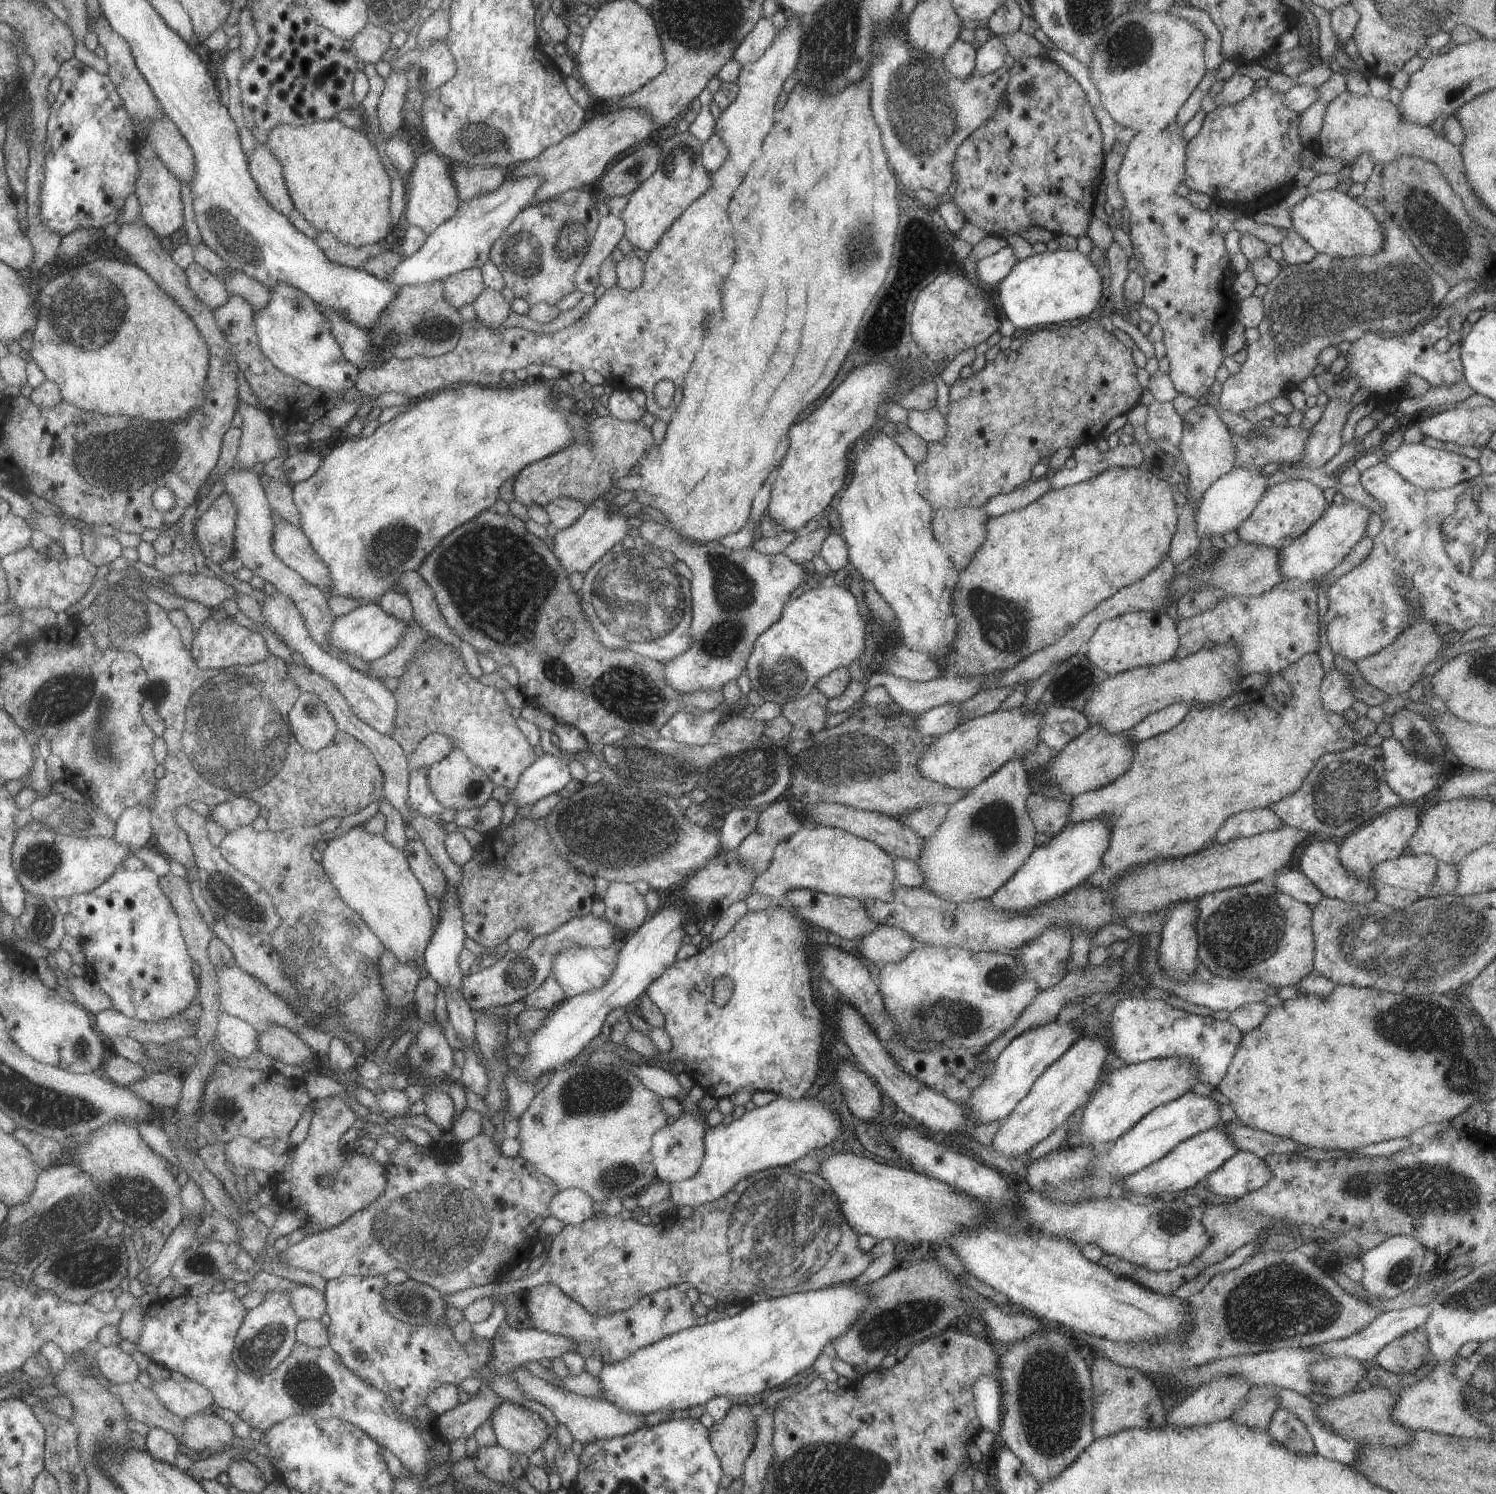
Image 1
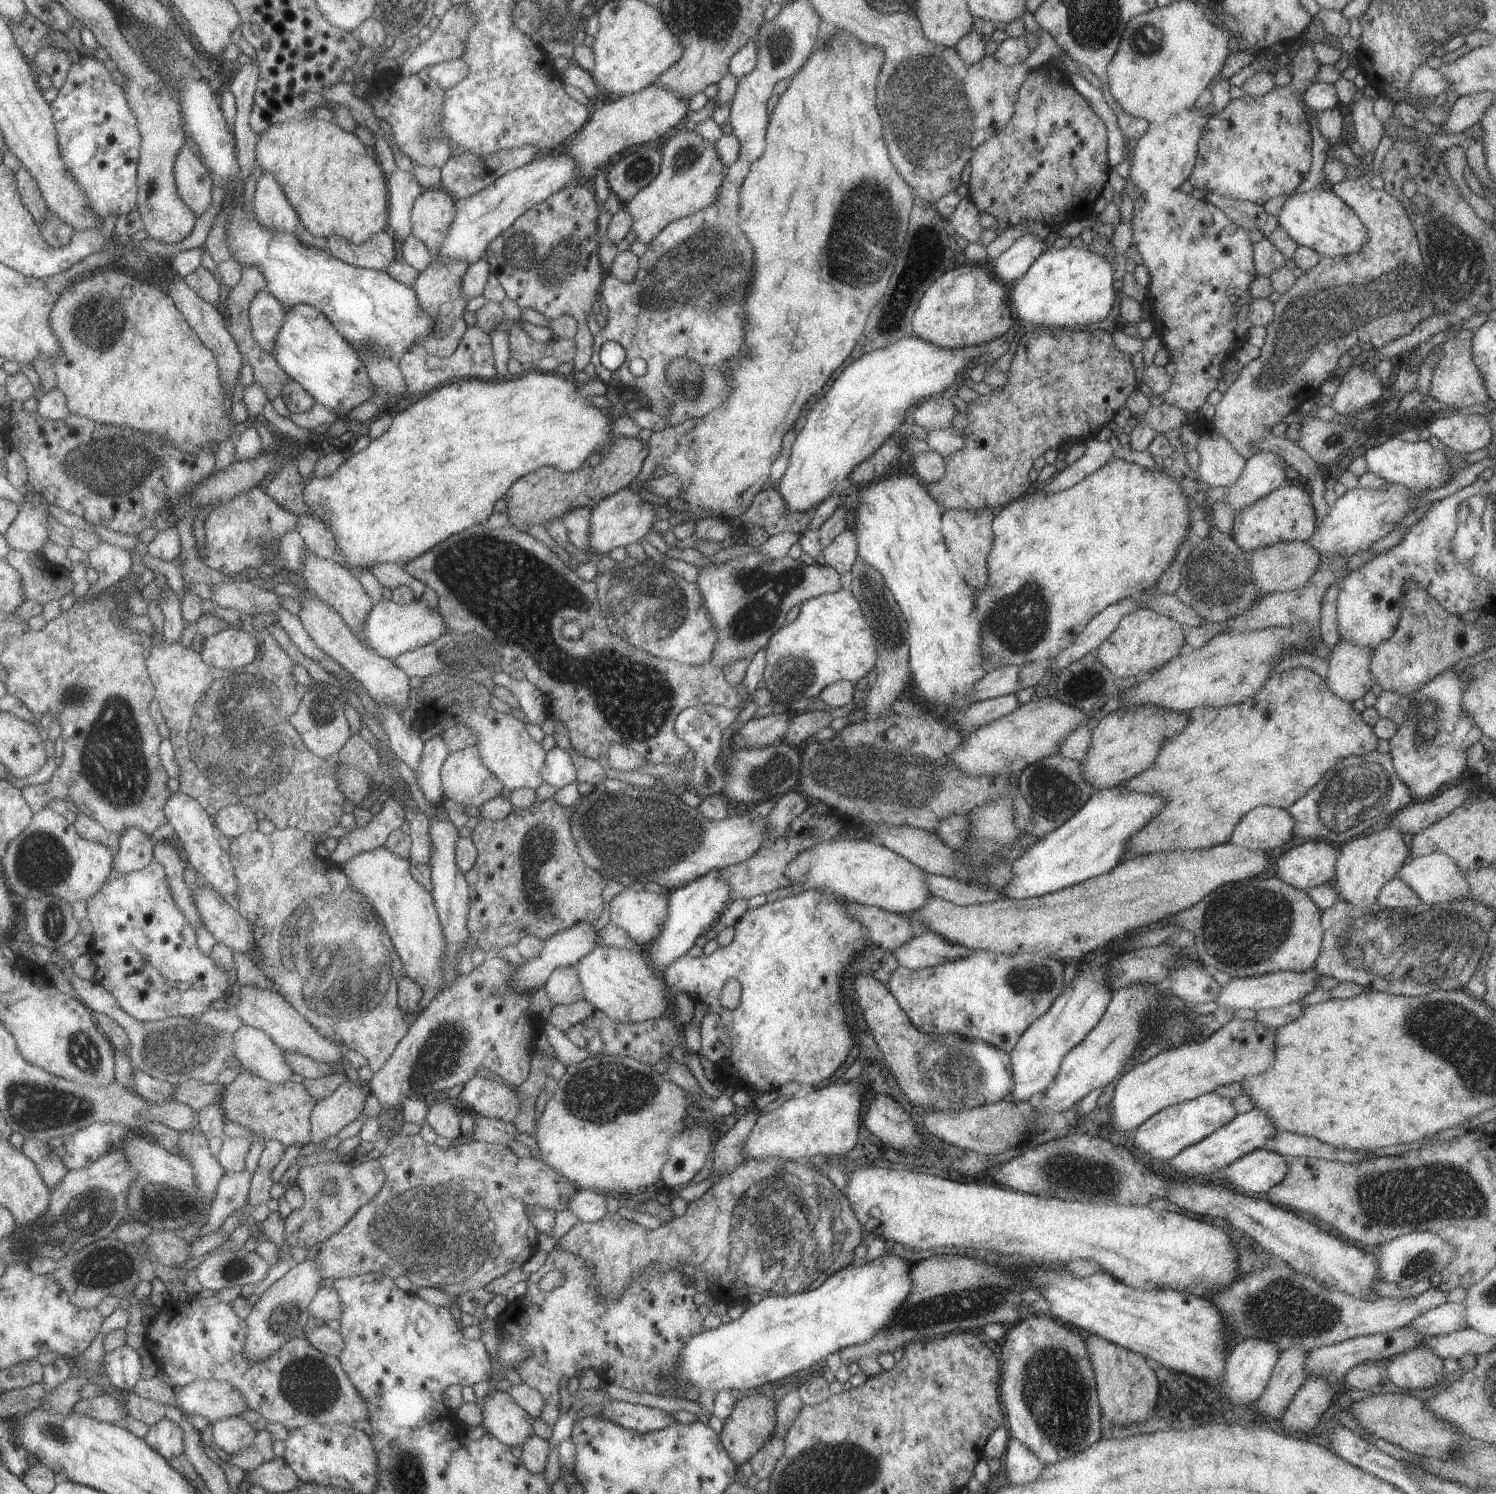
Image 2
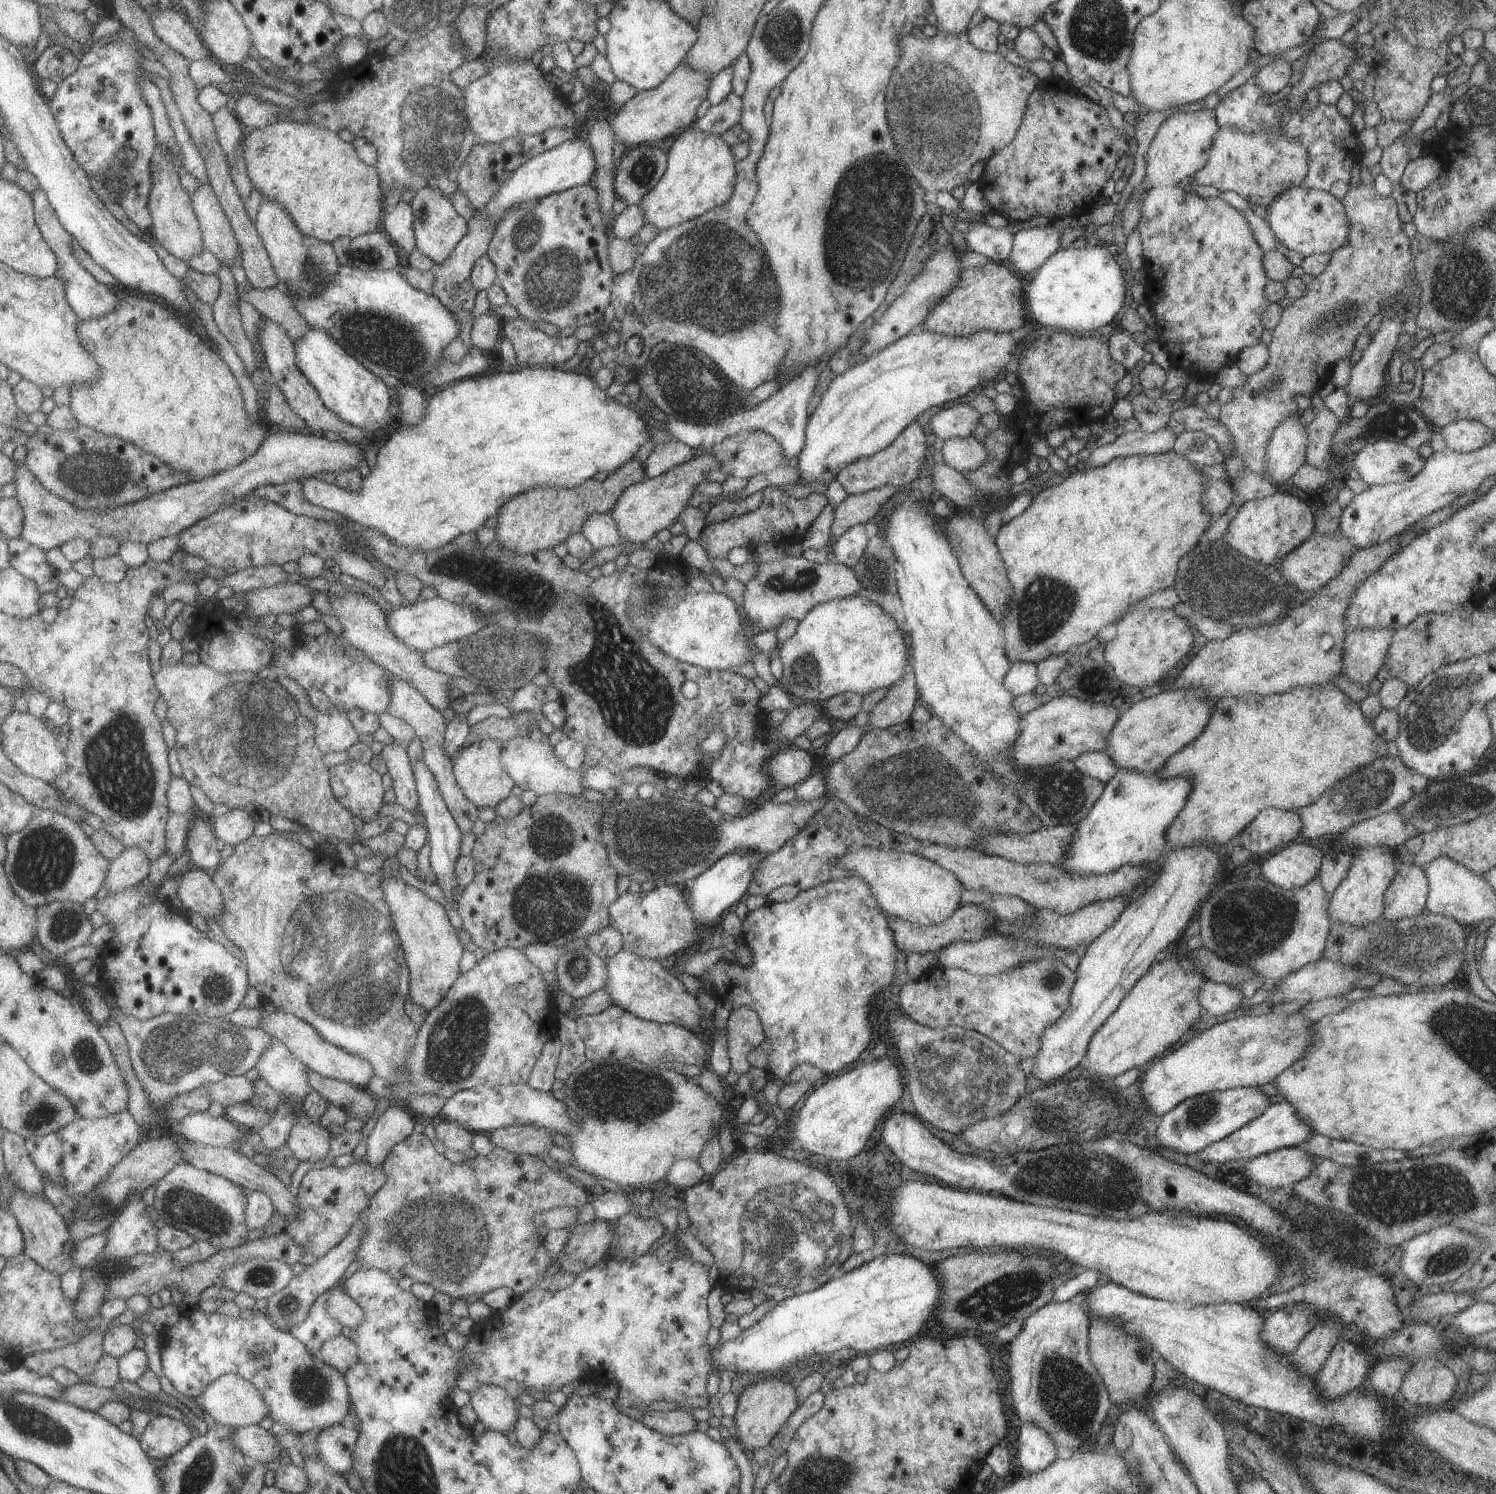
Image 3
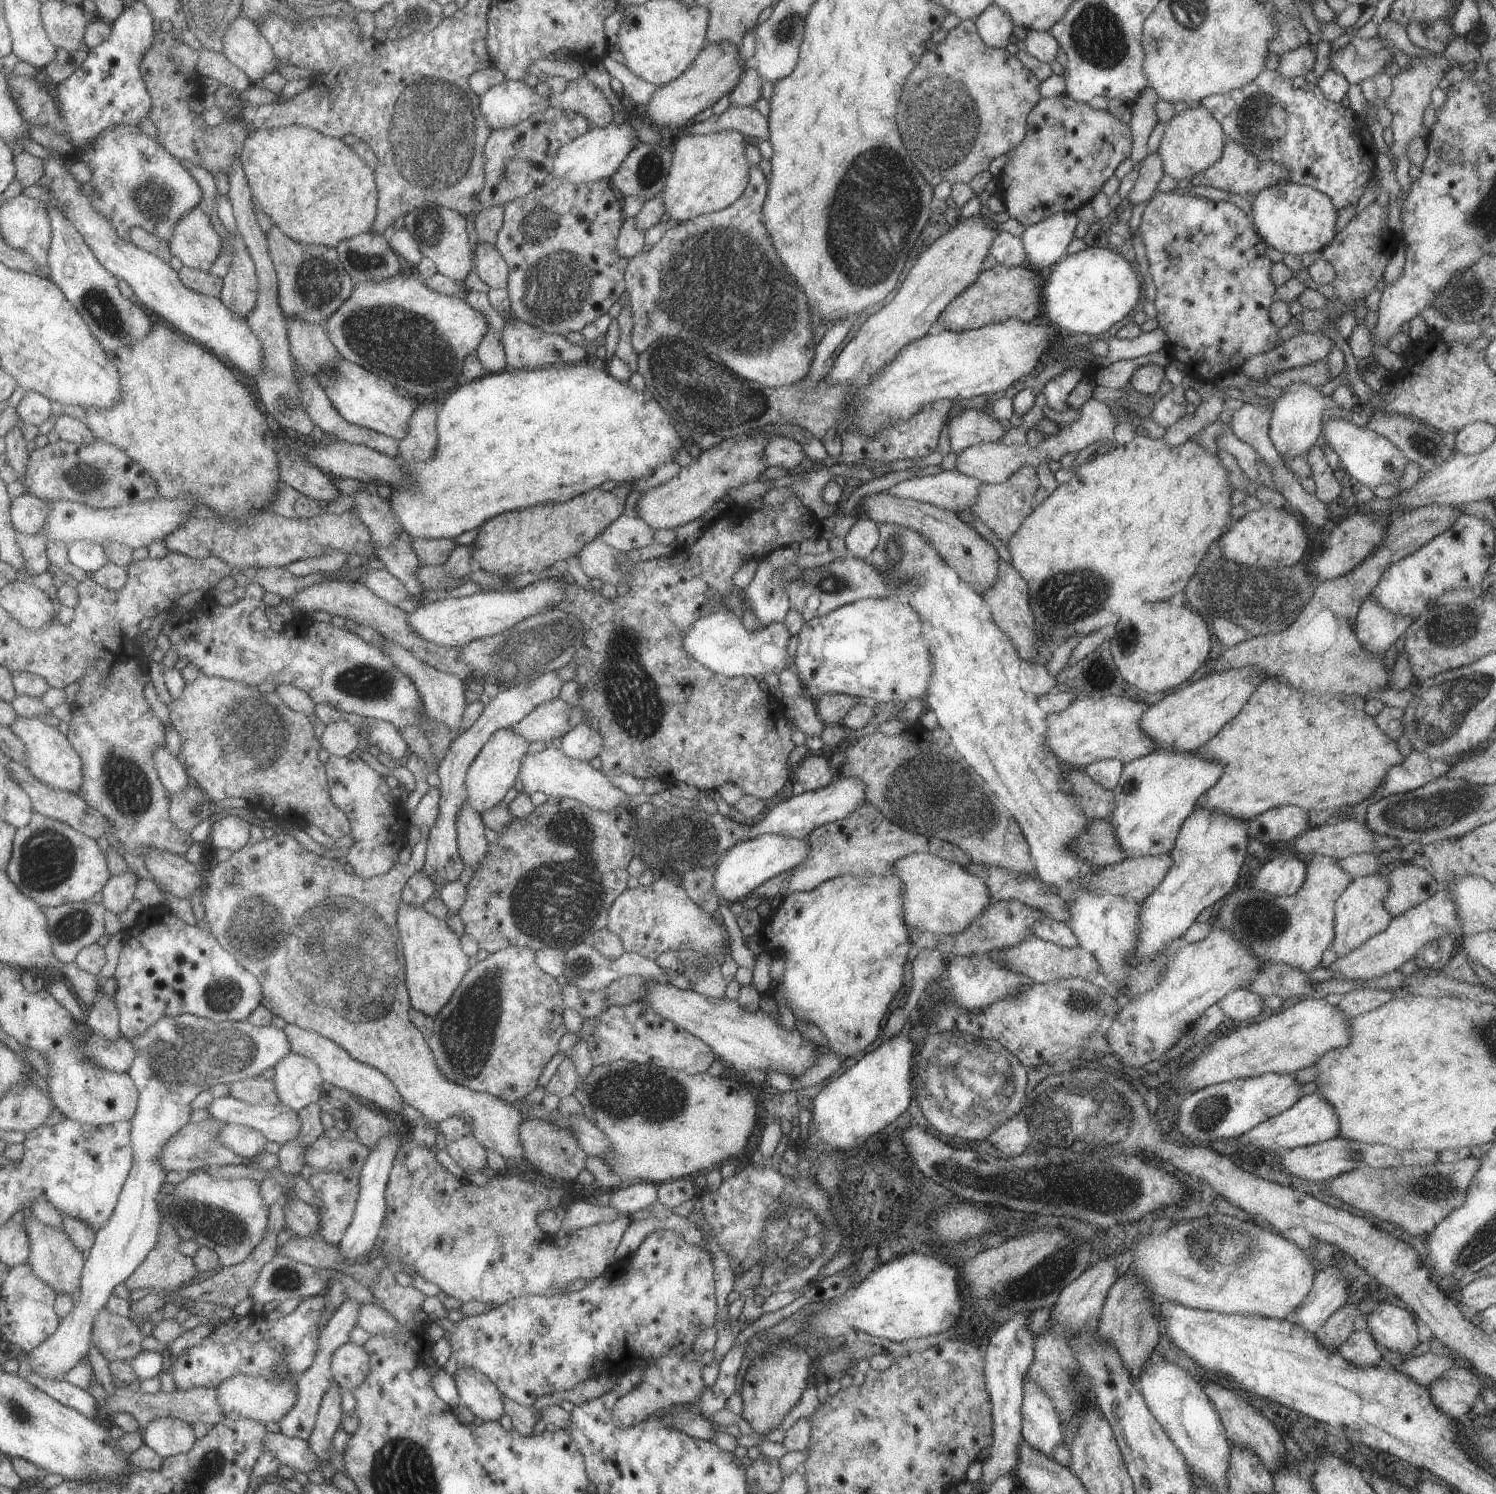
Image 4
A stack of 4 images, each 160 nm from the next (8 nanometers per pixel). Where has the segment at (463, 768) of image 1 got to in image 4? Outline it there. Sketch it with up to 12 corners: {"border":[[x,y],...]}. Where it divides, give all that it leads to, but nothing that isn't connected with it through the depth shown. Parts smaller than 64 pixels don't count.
{"border":[[494,732],[466,772],[467,802],[480,815],[515,786],[529,743]]}

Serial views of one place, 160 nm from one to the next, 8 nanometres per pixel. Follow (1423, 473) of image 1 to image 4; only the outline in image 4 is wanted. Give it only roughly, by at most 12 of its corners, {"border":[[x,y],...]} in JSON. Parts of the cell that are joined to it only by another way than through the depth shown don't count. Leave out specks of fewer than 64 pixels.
{"border":[[1342,418],[1321,435],[1352,481],[1399,488],[1410,460],[1388,438]]}

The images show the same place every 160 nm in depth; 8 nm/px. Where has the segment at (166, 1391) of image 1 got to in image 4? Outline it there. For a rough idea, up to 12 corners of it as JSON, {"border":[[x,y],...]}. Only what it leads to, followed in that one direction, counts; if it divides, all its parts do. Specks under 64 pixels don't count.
{"border":[[238,1374],[218,1386],[225,1418],[280,1422],[296,1404],[290,1378]]}

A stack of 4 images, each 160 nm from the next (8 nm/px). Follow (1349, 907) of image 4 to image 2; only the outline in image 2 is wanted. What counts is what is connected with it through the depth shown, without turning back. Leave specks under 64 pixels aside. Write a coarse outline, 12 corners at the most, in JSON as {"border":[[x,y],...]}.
{"border":[[1385,824],[1339,846],[1339,900],[1377,903],[1411,857]]}

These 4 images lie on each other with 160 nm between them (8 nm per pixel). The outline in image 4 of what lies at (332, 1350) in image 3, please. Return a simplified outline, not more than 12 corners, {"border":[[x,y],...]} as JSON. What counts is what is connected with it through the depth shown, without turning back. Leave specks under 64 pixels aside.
{"border":[[346,1342],[330,1362],[333,1381],[351,1392],[370,1374],[363,1346]]}

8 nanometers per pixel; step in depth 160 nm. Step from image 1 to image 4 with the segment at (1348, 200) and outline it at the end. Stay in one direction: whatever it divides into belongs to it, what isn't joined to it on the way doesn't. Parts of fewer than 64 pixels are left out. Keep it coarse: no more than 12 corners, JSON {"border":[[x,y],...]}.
{"border":[[1282,182],[1251,203],[1254,230],[1284,255],[1322,252],[1338,232],[1330,196]]}

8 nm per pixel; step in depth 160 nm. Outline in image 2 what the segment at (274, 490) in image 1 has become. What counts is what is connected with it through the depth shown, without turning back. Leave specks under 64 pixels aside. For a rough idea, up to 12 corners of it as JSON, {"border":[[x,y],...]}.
{"border":[[301,514],[296,531],[309,552],[340,563],[347,558],[334,533],[314,516]]}

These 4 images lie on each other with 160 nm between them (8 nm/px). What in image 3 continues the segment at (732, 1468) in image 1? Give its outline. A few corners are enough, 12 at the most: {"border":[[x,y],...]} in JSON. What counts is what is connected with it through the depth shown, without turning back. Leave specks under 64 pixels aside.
{"border":[[788,1376],[742,1391],[734,1420],[744,1448],[771,1440],[798,1407]]}

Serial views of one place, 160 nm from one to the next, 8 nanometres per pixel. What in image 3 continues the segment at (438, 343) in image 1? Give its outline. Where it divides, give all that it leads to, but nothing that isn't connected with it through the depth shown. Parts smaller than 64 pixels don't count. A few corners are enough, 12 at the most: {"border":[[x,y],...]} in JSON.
{"border":[[480,207],[464,238],[433,269],[432,294],[458,317],[443,358],[456,364],[473,347],[478,290],[471,272],[487,254],[495,220]]}

